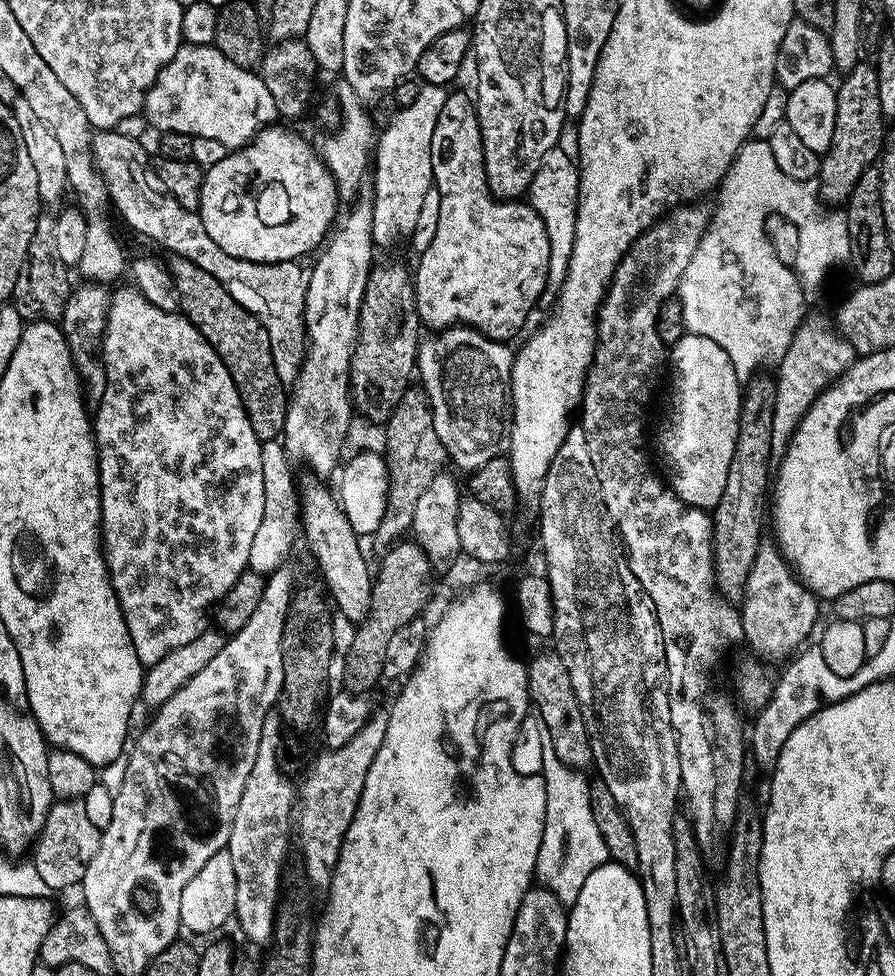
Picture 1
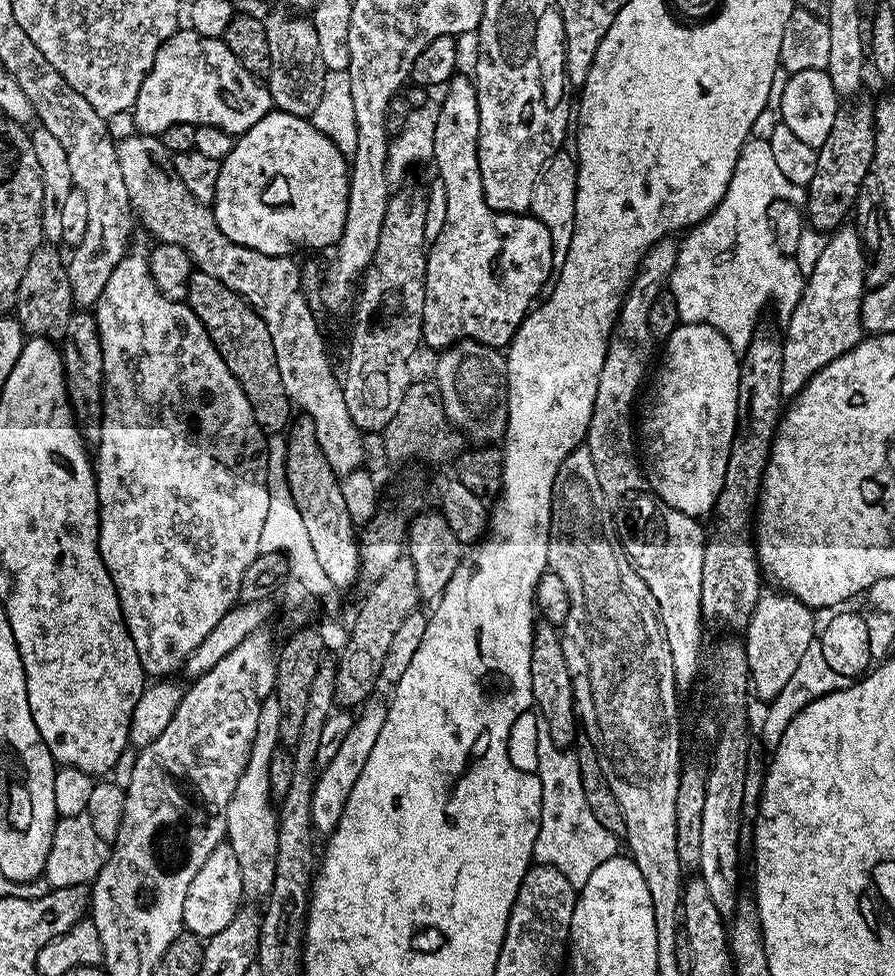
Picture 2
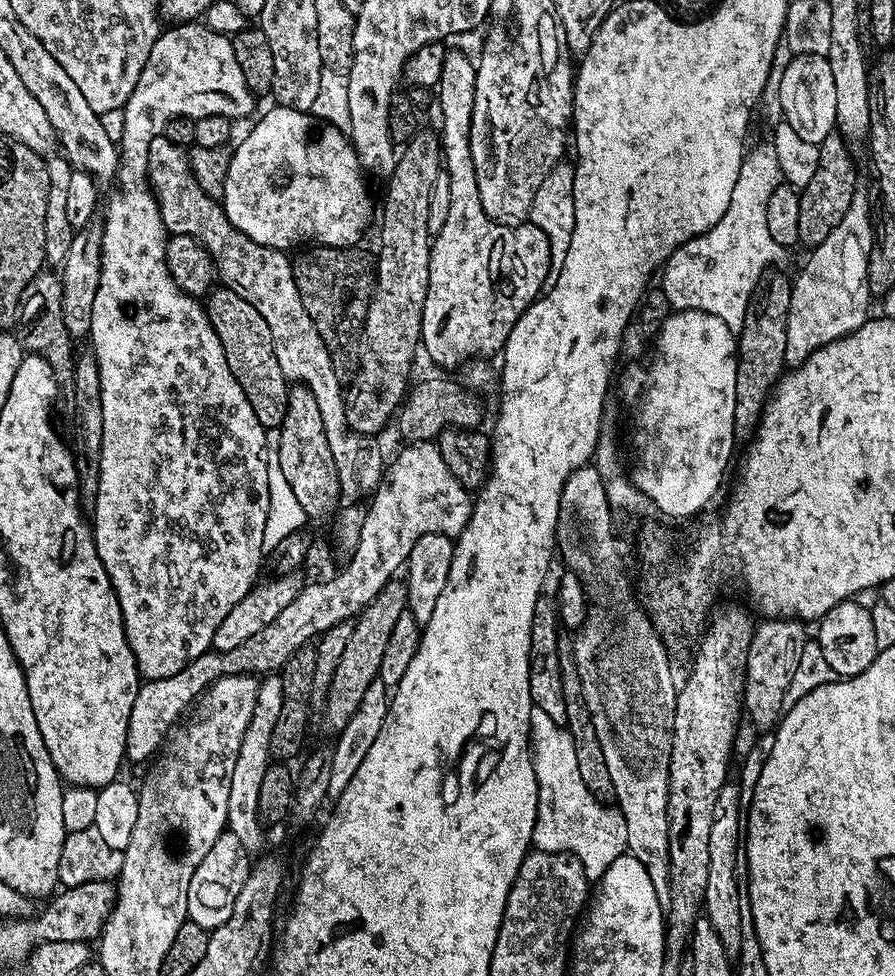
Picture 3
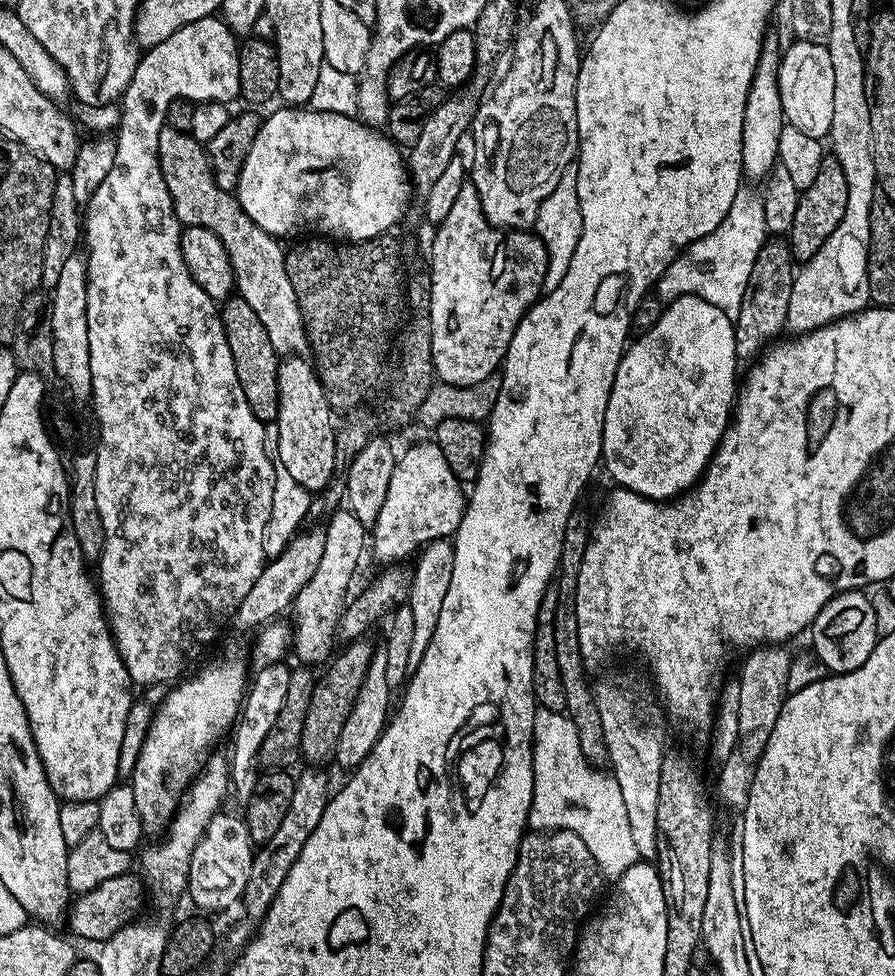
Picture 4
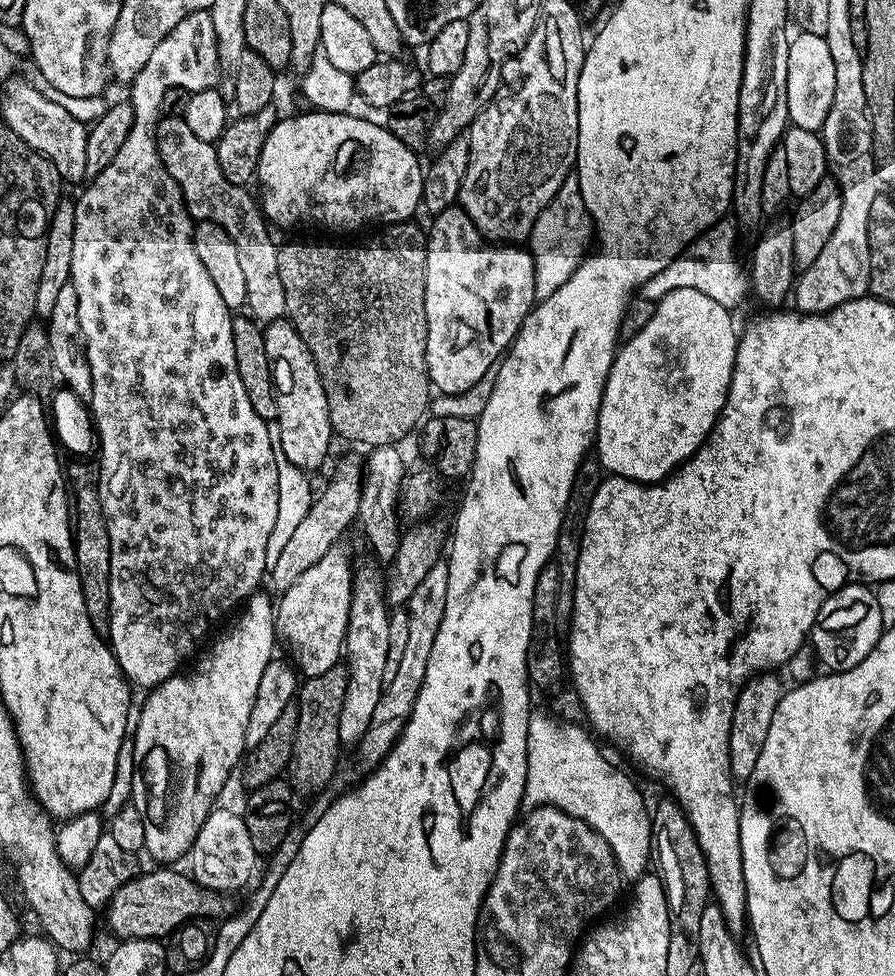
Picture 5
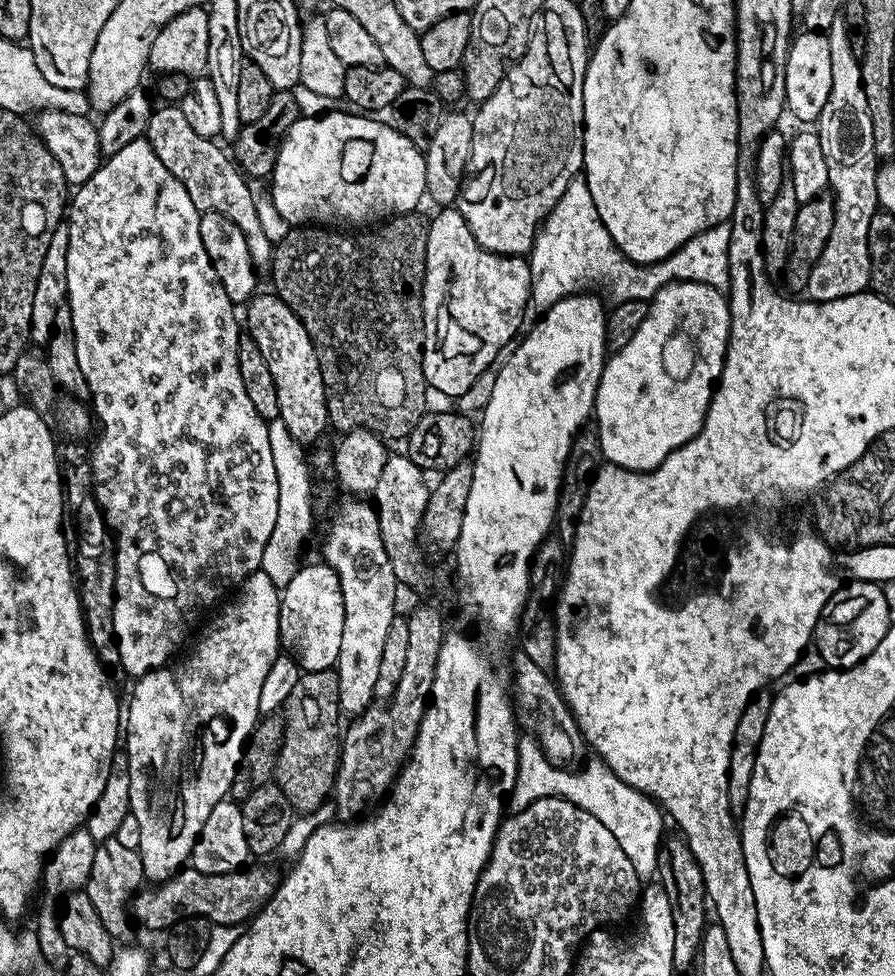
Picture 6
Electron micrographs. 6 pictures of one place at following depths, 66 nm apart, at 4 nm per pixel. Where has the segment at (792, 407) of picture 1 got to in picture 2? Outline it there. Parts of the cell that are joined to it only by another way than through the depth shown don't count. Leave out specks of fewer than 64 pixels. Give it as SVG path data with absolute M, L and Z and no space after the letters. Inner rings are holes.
M841 226L827 237L822 254L814 264L814 270L807 273L804 282L804 293L794 306L794 310L786 317L788 329L782 332L782 397L794 398L834 358L846 354L862 339L862 325L860 322L860 304L864 300L864 265L866 263L866 248L860 244L860 236L849 226Z

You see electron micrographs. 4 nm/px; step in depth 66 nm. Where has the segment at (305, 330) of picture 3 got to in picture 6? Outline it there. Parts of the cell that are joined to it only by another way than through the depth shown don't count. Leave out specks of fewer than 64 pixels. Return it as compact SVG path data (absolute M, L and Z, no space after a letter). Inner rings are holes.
M160 106L153 111L146 138L158 154L162 166L186 186L186 194L190 194L190 202L194 202L197 210L202 212L217 212L242 230L244 241L248 247L248 253L252 256L252 263L257 269L267 269L272 263L272 249L274 243L266 238L262 230L262 222L258 218L258 210L255 208L253 189L248 189L249 181L243 172L234 163L233 157L228 156L216 145L215 139L202 138L190 126L186 114L178 106Z

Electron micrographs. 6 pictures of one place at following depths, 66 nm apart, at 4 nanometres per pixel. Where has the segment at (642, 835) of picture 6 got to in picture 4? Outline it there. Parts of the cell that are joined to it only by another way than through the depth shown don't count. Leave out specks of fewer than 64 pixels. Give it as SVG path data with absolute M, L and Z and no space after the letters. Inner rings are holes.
M537 707L532 731L532 769L534 776L540 778L540 788L556 790L558 786L558 818L554 816L550 830L578 834L578 838L586 842L586 850L590 850L601 877L619 878L631 864L636 863L638 857L634 837L630 834L630 818L626 816L626 802L622 802L622 790L618 790L618 782L607 771L589 764L582 754L582 746L578 746L578 730L574 730L574 722L570 722L564 712Z

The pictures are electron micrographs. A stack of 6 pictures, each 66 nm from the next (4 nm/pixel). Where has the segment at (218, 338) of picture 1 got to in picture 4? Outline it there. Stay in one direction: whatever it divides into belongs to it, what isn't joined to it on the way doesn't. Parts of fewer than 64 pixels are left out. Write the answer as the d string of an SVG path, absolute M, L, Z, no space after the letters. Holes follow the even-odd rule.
M233 294L223 301L219 313L226 342L230 346L230 358L234 358L234 370L238 374L242 394L246 394L246 402L250 402L254 418L258 418L261 422L275 421L278 414L280 360L270 342L270 334L266 334L266 326L262 326L258 314L254 314L254 306L250 306L250 302L246 302L239 294Z

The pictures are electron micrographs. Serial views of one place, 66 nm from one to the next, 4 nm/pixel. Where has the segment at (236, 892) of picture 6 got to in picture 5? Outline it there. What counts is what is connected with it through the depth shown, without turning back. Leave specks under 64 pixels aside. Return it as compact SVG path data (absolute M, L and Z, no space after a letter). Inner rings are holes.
M175 867L157 868L160 868L157 872L141 871L130 882L123 884L108 901L108 928L114 935L120 936L116 938L160 940L171 936L182 924L197 918L208 918L204 916L223 917L229 911L227 895L202 887L191 875L175 872L172 869Z

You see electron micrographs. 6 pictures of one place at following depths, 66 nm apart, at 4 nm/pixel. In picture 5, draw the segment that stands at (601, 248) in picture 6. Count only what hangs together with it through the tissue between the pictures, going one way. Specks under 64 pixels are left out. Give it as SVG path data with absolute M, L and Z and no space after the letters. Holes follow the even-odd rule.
M570 178L558 190L551 202L538 214L532 227L530 251L534 258L534 290L537 301L550 298L574 274L579 266L582 253L576 249L576 240L584 240L593 231L594 225L588 218L588 211L580 197L580 187L574 178ZM731 219L720 220L714 227L699 236L693 244L688 245L684 252L666 266L654 278L644 283L642 294L647 300L661 300L670 290L702 290L708 292L720 306L730 310L736 307L750 292L750 280L746 268L740 265L740 256L736 253L736 232L738 228Z

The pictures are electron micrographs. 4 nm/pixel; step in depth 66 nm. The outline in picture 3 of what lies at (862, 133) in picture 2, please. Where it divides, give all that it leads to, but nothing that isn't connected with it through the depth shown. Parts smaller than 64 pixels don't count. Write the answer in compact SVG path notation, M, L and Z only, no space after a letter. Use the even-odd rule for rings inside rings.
M833 134L827 136L819 145L818 170L814 173L814 178L810 178L810 182L806 182L806 186L799 189L798 238L800 244L808 244L809 249L817 248L819 244L826 242L826 238L830 238L834 226L838 226L838 222L842 222L842 217L846 215L846 210L850 210L850 202L858 190L856 164L848 153L848 141L839 134Z

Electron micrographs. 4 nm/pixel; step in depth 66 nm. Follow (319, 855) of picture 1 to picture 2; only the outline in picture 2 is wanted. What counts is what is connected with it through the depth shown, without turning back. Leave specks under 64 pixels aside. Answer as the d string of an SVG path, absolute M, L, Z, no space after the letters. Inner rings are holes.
M372 698L359 709L353 726L338 754L316 777L316 787L312 790L312 826L317 833L330 834L338 826L338 818L342 818L342 810L346 810L346 798L350 798L350 790L354 790L354 782L358 782L358 774L362 774L362 766L366 766L366 758L370 758L370 750L374 750L374 742L378 742L378 734L386 722L388 704Z

